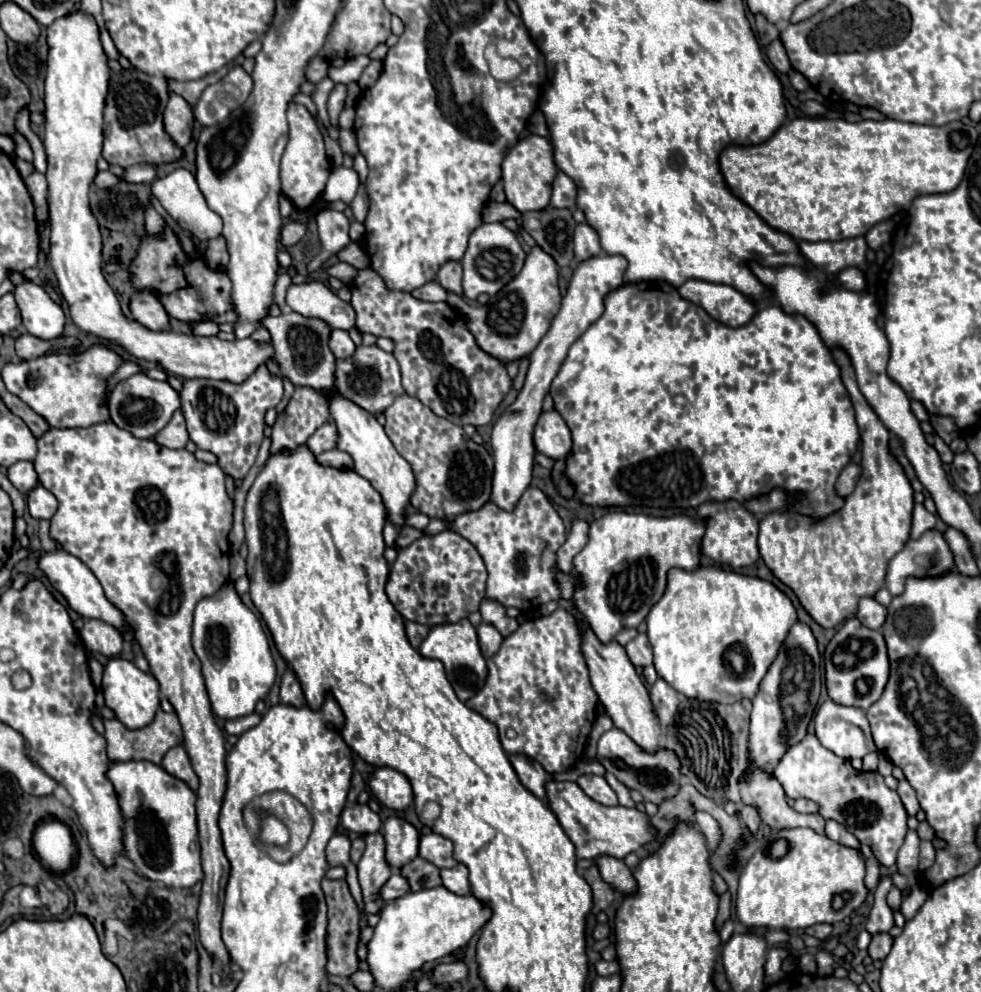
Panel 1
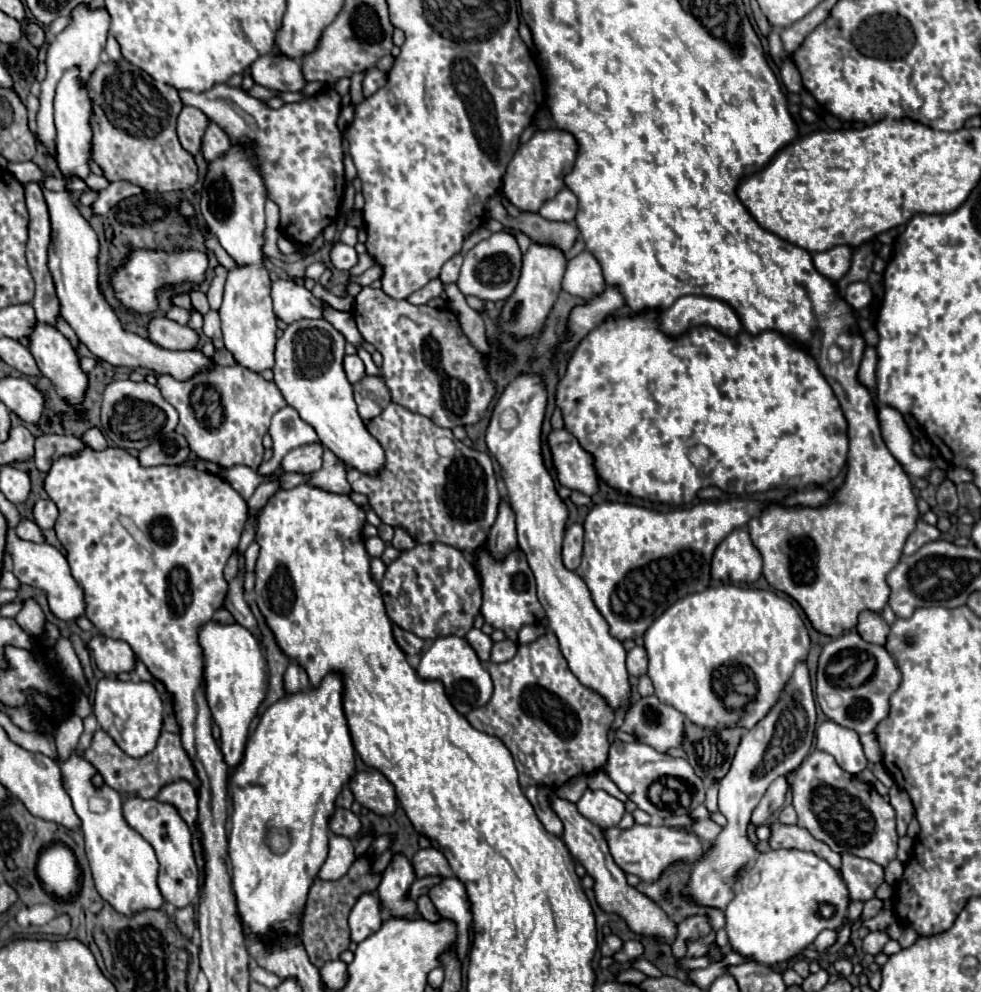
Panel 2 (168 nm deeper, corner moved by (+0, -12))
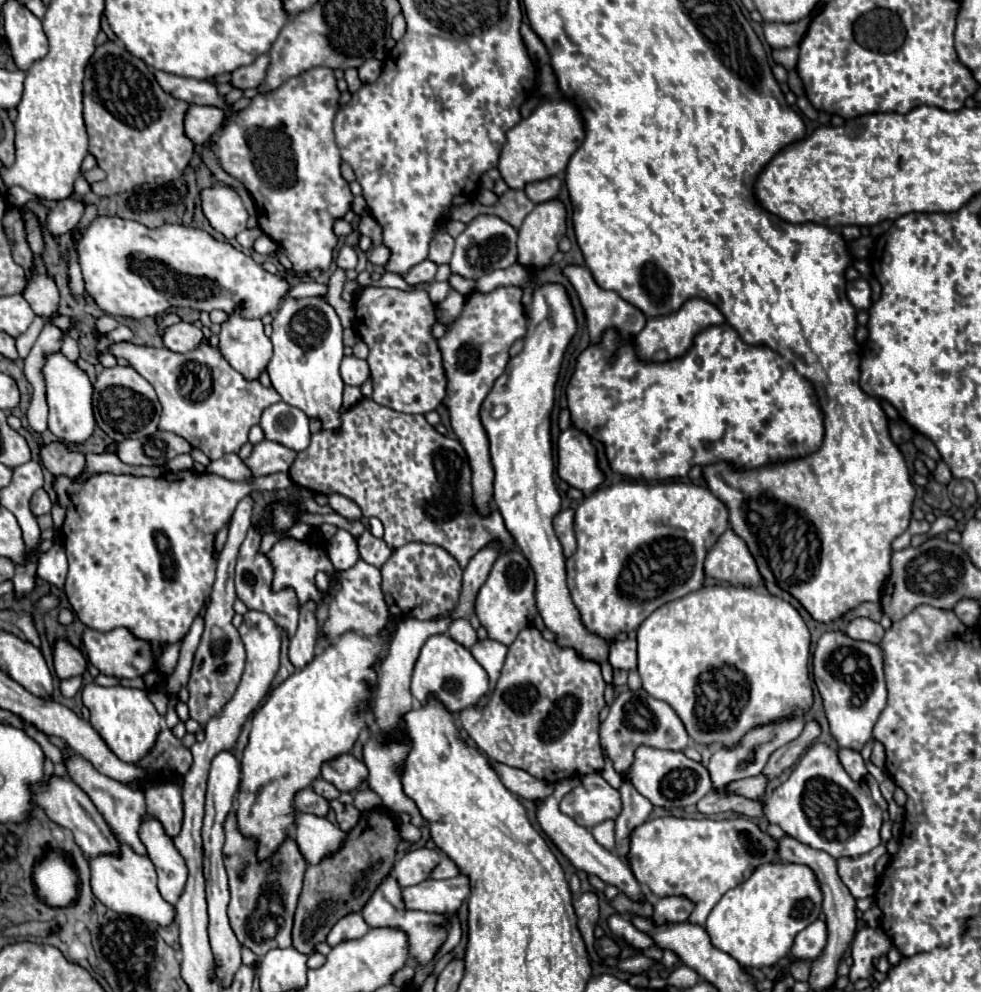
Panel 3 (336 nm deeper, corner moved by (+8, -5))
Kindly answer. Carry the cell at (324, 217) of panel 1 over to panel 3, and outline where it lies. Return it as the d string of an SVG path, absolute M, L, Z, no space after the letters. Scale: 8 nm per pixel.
M343 245L341 251L339 251L339 257L337 257L337 265L347 269L347 271L355 269L355 265L357 265L357 253L355 253L355 249L349 247L349 245Z

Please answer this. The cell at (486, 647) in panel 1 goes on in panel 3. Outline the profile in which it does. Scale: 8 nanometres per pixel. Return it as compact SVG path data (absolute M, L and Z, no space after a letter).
M461 617L461 619L453 621L453 625L449 625L449 635L451 635L457 643L461 643L463 647L467 647L467 649L471 649L471 647L477 643L477 633L475 633L475 629L471 627L471 623L469 623L467 617Z

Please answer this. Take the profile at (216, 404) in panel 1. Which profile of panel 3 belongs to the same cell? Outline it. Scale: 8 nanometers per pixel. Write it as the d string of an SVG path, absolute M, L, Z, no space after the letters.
M117 343L109 353L123 357L141 373L155 389L163 407L159 429L183 437L191 447L201 449L209 459L219 459L227 453L239 453L247 443L247 433L259 423L265 407L279 403L281 397L273 387L263 387L259 381L245 381L241 373L229 369L219 349L199 345L189 353L175 353L165 347L139 347L133 343Z

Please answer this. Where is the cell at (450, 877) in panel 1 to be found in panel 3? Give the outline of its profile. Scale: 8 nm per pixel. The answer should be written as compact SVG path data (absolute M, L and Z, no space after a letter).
M465 875L435 881L425 879L421 885L405 887L403 899L407 909L429 911L429 913L457 913L469 897L469 881Z

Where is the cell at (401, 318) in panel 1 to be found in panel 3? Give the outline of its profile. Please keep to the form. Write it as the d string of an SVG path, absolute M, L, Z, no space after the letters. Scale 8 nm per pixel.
M365 287L357 297L359 299L353 305L357 313L355 329L357 329L357 335L369 347L367 363L373 377L373 401L401 413L425 415L429 411L437 411L437 407L443 405L443 399L447 393L447 381L445 381L445 367L441 365L441 351L437 345L437 339L431 333L431 327L437 323L437 317L435 317L435 305L431 303L427 291Z

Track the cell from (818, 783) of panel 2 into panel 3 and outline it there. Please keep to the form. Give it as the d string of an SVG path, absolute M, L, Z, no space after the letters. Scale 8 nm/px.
M813 743L791 775L765 799L769 823L779 825L787 835L801 843L827 851L831 857L861 857L881 843L881 809L873 801L865 781L853 781L841 767L835 749Z

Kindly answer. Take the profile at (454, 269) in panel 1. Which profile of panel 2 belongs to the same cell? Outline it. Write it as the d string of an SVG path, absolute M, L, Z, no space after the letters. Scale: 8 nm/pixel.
M455 254L455 256L451 256L451 258L443 264L441 274L439 274L439 280L441 280L443 284L457 282L457 276L459 276L461 264L463 264L463 254Z

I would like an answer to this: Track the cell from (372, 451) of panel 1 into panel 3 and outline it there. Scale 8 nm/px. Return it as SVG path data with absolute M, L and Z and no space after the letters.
M289 297L273 317L273 357L267 373L281 399L299 407L309 419L319 419L323 429L341 433L343 387L339 365L343 359L343 327L335 309L319 297Z

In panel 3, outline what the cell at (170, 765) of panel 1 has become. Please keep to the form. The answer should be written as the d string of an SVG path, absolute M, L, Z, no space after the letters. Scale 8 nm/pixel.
M159 783L145 789L145 801L149 815L159 819L169 837L181 831L183 823L183 801L181 787L177 783Z

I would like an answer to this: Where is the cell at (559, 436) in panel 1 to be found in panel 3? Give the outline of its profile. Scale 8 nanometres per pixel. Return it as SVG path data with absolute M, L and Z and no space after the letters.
M569 427L559 435L557 475L585 495L593 493L597 485L603 483L603 473L597 467L595 447L591 439L575 427Z

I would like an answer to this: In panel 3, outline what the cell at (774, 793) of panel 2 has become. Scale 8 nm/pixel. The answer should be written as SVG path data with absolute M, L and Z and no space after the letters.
M815 721L805 723L805 729L803 729L801 737L797 737L795 741L787 743L785 747L777 749L777 751L771 755L769 763L767 763L765 769L763 769L763 775L767 777L767 781L777 779L785 769L791 769L791 767L797 763L797 759L803 755L803 751L815 741L817 735L819 735L819 725L817 725Z

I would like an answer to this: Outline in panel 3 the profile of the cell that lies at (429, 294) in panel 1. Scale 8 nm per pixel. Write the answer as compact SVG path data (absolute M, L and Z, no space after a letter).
M423 261L419 265L415 265L407 275L405 275L405 281L407 285L421 285L421 283L431 283L435 279L435 271L437 271L437 265L433 261Z

